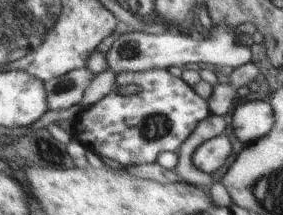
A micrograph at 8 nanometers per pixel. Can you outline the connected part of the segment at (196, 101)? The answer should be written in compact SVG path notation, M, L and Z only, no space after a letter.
M155 69L145 72L117 73L115 84L137 84L141 92L134 96L122 96L116 91L111 91L96 104L83 109L74 123L72 136L84 147L90 149L101 158L111 158L127 168L133 165L148 165L157 163L160 152L177 152L179 146L189 138L201 120L212 114L208 107L208 100L201 98L193 87L185 83L181 77L173 77L167 69Z

